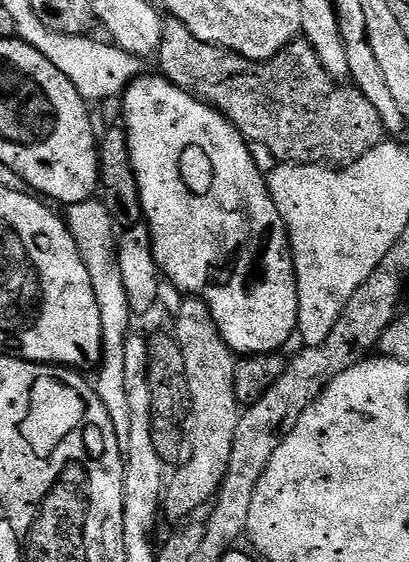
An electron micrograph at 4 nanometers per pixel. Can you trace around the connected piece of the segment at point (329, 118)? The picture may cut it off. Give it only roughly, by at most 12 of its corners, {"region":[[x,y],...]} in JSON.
{"region":[[168,16],[159,73],[277,163],[385,141],[308,42],[255,62]]}

